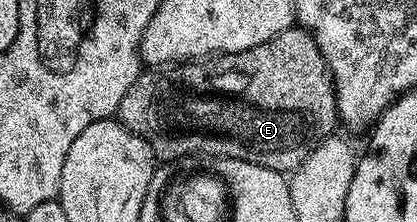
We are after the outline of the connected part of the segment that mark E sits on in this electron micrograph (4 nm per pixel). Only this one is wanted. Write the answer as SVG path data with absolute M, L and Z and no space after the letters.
M301 27L280 31L268 43L260 43L248 51L147 68L139 72L136 83L120 99L116 117L124 128L148 143L159 162L178 161L181 157L227 157L244 159L283 175L299 169L318 145L335 136L334 128L340 125L334 77L324 55L320 55L316 39Z

